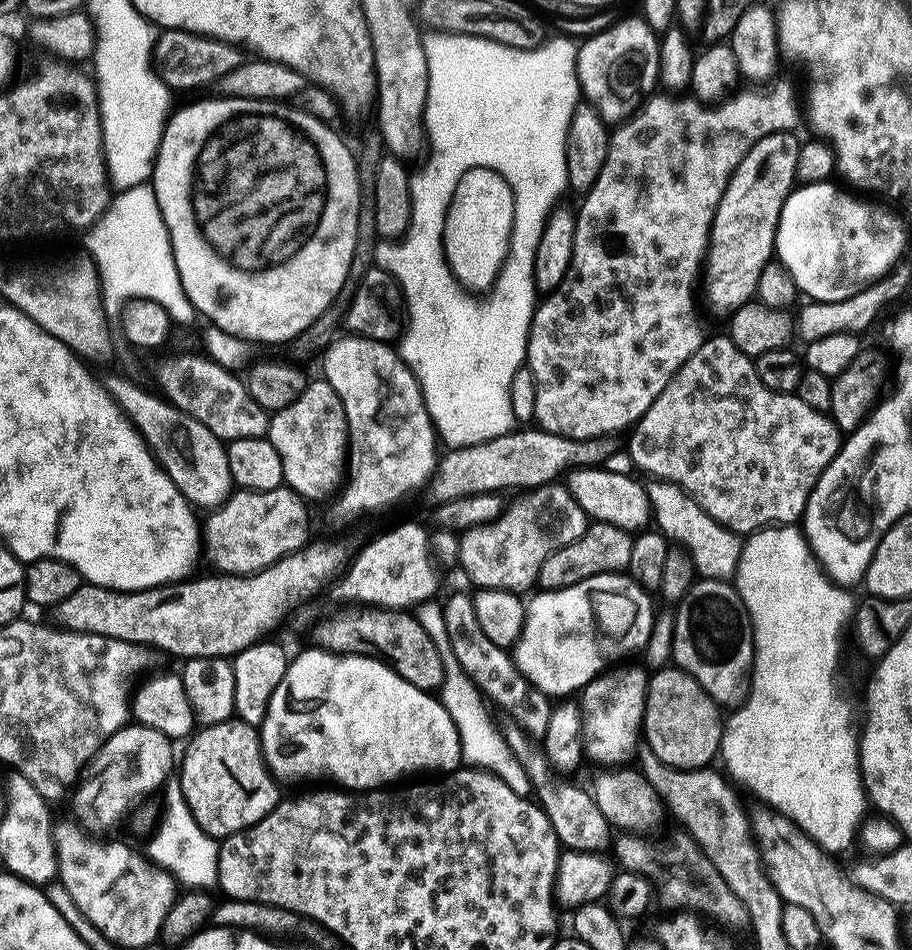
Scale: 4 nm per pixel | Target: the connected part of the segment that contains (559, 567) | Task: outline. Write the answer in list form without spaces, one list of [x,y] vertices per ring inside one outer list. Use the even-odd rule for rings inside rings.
[[[599,522],[589,523],[582,538],[554,550],[546,558],[546,562],[542,562],[542,570],[538,570],[536,584],[543,591],[557,592],[566,586],[574,586],[586,578],[594,578],[598,574],[623,573],[630,562],[633,539],[633,533],[622,530],[618,526]]]

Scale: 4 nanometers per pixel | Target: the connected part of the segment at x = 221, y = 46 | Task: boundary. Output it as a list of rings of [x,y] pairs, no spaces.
[[[166,28],[156,37],[152,63],[156,75],[170,90],[198,88],[202,84],[218,82],[234,70],[234,66],[242,63],[242,52],[237,45],[228,44],[225,40],[214,40],[210,36],[201,36],[199,32],[187,32],[185,28]]]

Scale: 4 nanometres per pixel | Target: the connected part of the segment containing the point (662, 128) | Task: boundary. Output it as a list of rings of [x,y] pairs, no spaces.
[[[772,88],[769,92],[740,92],[737,91],[730,99],[725,102],[719,103],[717,106],[705,106],[695,98],[673,98],[668,94],[652,94],[645,99],[642,107],[633,112],[627,120],[623,121],[611,133],[608,141],[608,153],[606,154],[606,166],[602,166],[602,174],[598,174],[598,182],[594,182],[594,186],[588,191],[583,193],[582,199],[584,200],[580,204],[580,212],[575,213],[576,229],[574,230],[574,246],[572,247],[572,257],[570,258],[570,266],[566,270],[566,278],[562,278],[562,282],[552,292],[547,293],[543,297],[544,300],[535,305],[532,313],[532,326],[528,330],[528,355],[526,357],[526,367],[532,371],[532,377],[536,383],[536,414],[534,417],[535,423],[539,425],[545,432],[553,432],[559,436],[572,436],[575,440],[589,440],[595,436],[604,436],[607,434],[617,433],[620,429],[627,429],[629,426],[635,425],[639,421],[640,417],[646,414],[646,410],[650,410],[652,403],[658,398],[658,394],[662,394],[662,390],[672,381],[672,375],[679,370],[685,362],[692,357],[692,353],[697,352],[700,349],[700,345],[704,343],[706,336],[705,333],[700,333],[700,326],[696,322],[695,316],[692,314],[692,278],[697,277],[699,268],[702,264],[703,256],[706,252],[708,243],[708,234],[712,230],[712,219],[716,213],[716,207],[718,202],[722,198],[724,193],[724,187],[728,185],[728,180],[734,174],[736,167],[742,162],[742,158],[746,153],[751,150],[758,141],[762,138],[766,138],[770,134],[775,132],[786,132],[795,129],[796,118],[794,116],[794,100],[792,98],[792,92],[788,88]]]

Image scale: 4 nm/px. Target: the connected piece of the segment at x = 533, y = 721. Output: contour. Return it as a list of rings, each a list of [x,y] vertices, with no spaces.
[[[454,593],[448,601],[443,601],[442,607],[450,650],[454,658],[458,658],[458,666],[462,666],[462,670],[474,682],[485,701],[492,706],[497,704],[508,715],[509,722],[516,727],[507,729],[506,732],[506,739],[512,751],[517,754],[523,753],[524,732],[533,736],[536,742],[543,741],[548,734],[548,722],[552,718],[553,705],[549,697],[539,692],[517,671],[513,657],[505,649],[499,648],[494,642],[490,642],[490,638],[486,638],[482,626],[478,626],[469,593]]]

